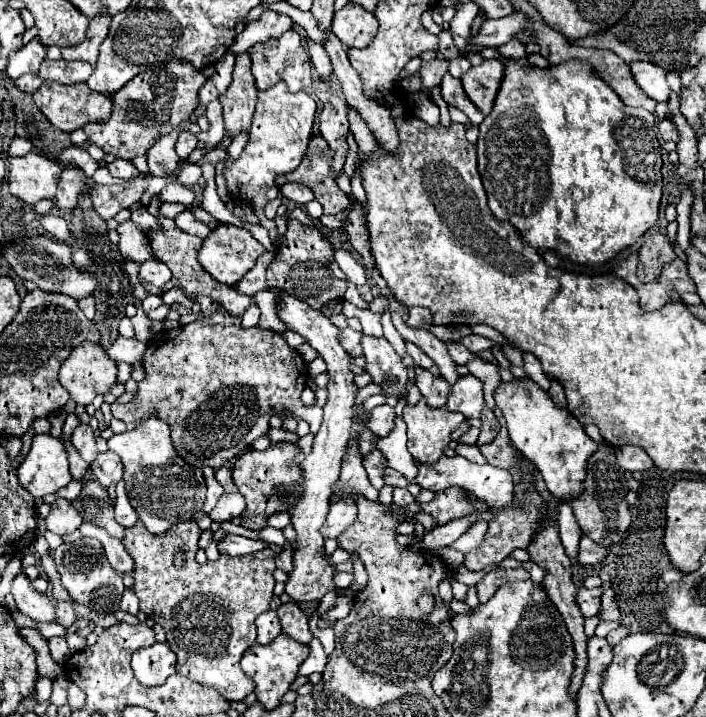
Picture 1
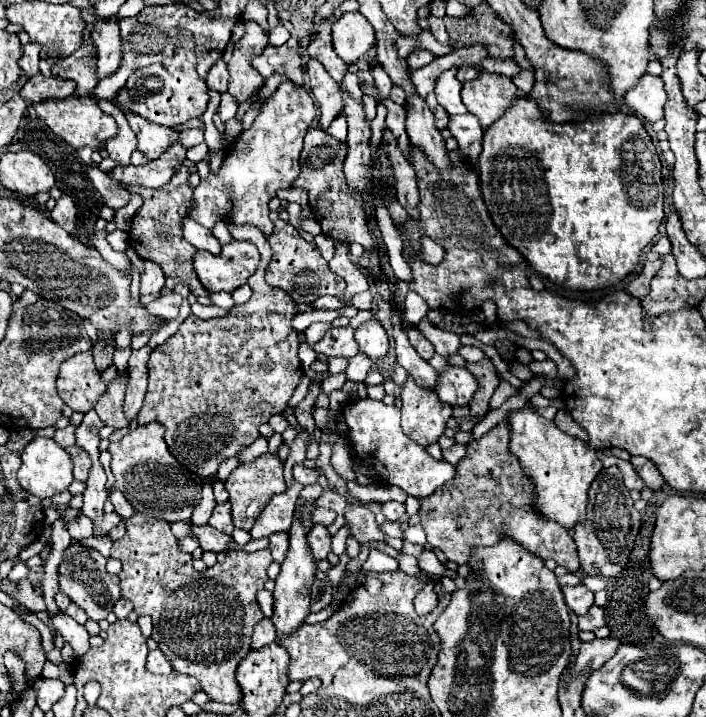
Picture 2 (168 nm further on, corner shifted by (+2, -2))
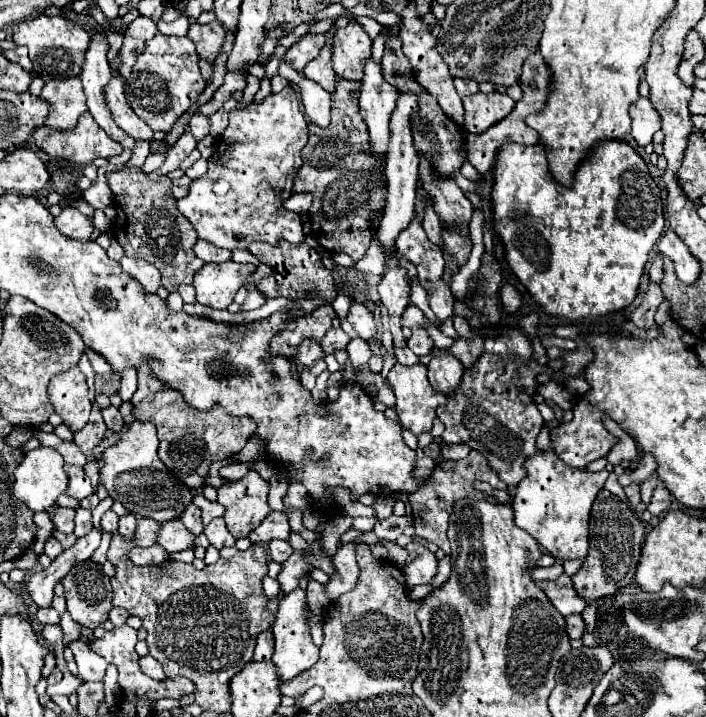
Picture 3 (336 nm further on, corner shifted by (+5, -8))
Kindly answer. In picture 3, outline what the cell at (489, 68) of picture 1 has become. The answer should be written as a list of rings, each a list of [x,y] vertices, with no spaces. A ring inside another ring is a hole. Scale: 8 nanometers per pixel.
[[[477,92],[465,96],[463,106],[465,106],[463,126],[471,134],[483,134],[487,128],[501,122],[513,110],[515,100],[501,92],[489,92],[489,94]]]

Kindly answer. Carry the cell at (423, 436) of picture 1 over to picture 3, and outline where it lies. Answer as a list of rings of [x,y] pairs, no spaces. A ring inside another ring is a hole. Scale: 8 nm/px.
[[[395,364],[387,376],[387,382],[391,384],[395,396],[397,396],[397,418],[403,424],[405,430],[409,430],[415,436],[421,436],[425,432],[431,432],[431,424],[437,418],[437,408],[447,402],[443,394],[437,394],[431,390],[427,380],[427,366],[415,364],[415,366],[403,366]]]

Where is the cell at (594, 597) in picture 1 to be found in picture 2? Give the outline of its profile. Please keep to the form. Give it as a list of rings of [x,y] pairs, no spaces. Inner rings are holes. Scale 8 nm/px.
[[[582,582],[578,586],[562,586],[562,594],[568,608],[578,616],[586,614],[588,608],[594,604],[594,594]]]

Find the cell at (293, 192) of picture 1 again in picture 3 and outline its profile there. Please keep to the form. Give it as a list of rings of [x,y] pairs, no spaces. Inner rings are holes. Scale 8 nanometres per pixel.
[[[291,194],[285,202],[283,202],[285,210],[297,212],[297,214],[305,214],[311,206],[311,194]]]

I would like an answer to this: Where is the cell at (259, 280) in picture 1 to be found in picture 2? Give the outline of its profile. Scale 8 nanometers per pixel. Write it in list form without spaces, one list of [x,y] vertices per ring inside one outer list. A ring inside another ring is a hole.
[[[282,82],[278,86],[278,90],[264,102],[258,118],[254,120],[254,124],[244,130],[236,142],[230,144],[228,156],[224,158],[218,174],[208,174],[206,178],[202,178],[200,186],[194,188],[192,194],[192,220],[196,220],[198,224],[202,224],[204,228],[214,228],[214,224],[218,222],[218,218],[222,220],[232,220],[232,224],[252,224],[256,228],[260,228],[266,236],[272,234],[274,224],[268,218],[268,202],[272,198],[276,198],[276,192],[280,188],[290,188],[292,182],[296,180],[298,172],[300,172],[300,152],[302,152],[302,140],[304,134],[308,132],[308,128],[312,126],[312,120],[316,116],[316,106],[312,96],[302,88],[296,86],[292,82]]]

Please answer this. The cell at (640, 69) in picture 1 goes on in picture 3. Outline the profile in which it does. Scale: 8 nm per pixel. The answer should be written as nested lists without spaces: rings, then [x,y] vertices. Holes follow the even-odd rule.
[[[641,96],[637,102],[631,104],[629,114],[631,114],[631,120],[633,120],[631,136],[637,140],[639,146],[651,144],[653,134],[661,128],[661,118],[659,118],[655,106],[651,104],[651,100]]]

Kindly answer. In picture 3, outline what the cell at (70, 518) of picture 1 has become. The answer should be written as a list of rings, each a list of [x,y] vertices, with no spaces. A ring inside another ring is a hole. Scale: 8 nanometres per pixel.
[[[77,508],[77,516],[75,516],[75,536],[81,538],[85,536],[89,530],[91,530],[91,510],[83,510],[83,508]]]

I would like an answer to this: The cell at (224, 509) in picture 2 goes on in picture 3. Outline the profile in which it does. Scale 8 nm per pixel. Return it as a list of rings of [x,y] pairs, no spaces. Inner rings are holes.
[[[215,518],[215,520],[211,520],[211,522],[205,526],[203,534],[205,534],[207,540],[211,542],[211,546],[215,546],[217,550],[235,544],[235,538],[229,534],[229,530],[227,530],[223,518]]]

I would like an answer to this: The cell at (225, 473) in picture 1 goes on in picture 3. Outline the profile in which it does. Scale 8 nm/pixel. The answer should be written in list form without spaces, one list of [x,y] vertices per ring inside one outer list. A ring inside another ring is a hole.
[[[197,494],[195,500],[193,500],[193,504],[203,510],[203,516],[201,516],[201,518],[203,518],[203,524],[209,524],[209,520],[213,520],[213,518],[225,514],[225,506],[221,506],[219,502],[207,500],[203,494]]]

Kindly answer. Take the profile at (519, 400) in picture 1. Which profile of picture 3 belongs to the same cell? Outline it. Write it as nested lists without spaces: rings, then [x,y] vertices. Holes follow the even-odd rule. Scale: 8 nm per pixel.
[[[553,450],[537,452],[525,460],[527,476],[517,484],[513,494],[515,524],[529,532],[553,558],[571,560],[585,558],[589,550],[589,512],[597,492],[603,488],[609,472],[589,472],[583,468],[571,468]]]

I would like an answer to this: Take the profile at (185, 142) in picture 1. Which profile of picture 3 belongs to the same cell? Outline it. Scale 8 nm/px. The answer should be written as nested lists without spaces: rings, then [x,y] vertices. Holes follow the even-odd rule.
[[[193,116],[191,118],[191,128],[189,128],[195,136],[195,140],[203,140],[209,134],[209,118],[201,118],[201,116]]]

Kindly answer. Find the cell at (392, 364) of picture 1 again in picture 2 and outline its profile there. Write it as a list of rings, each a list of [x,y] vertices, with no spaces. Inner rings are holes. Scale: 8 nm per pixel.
[[[368,320],[368,322],[362,322],[358,328],[356,328],[356,342],[360,346],[360,350],[372,360],[376,362],[378,358],[386,356],[386,350],[388,350],[388,336],[386,336],[386,330],[382,328],[382,324],[378,320]]]

